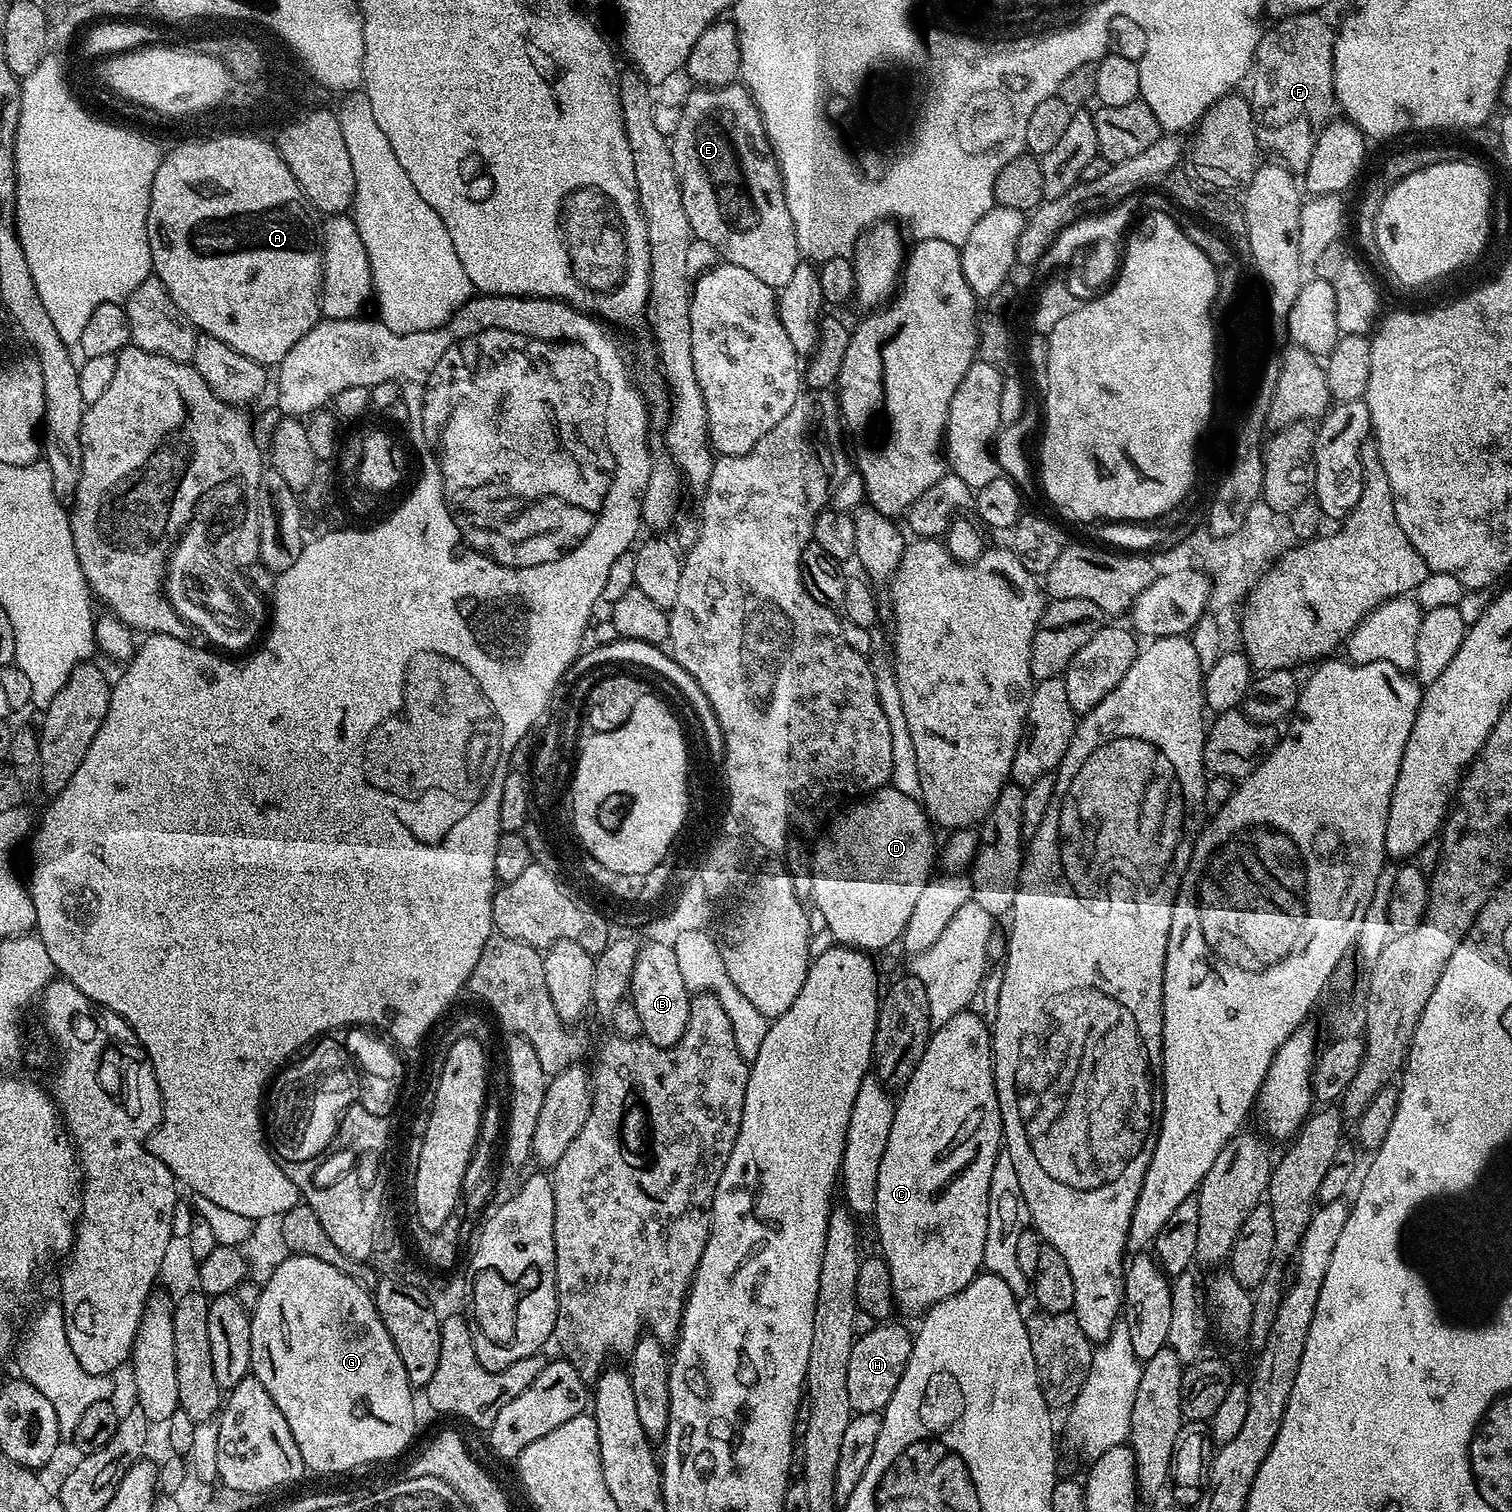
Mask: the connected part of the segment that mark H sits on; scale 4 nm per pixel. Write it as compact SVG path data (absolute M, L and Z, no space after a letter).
M879 1323L870 1333L857 1337L851 1348L846 1388L855 1413L879 1413L882 1409L885 1411L895 1399L893 1396L899 1384L901 1387L903 1383L914 1336L906 1327L894 1323Z

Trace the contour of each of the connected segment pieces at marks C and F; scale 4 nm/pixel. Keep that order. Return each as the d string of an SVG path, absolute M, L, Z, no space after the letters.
M965 1010L950 1022L935 1029L928 1039L926 1050L910 1078L910 1082L899 1093L896 1100L894 1122L890 1126L890 1139L886 1142L886 1154L882 1154L882 1166L878 1166L878 1194L876 1195L876 1236L880 1239L879 1251L889 1266L890 1282L895 1296L895 1307L901 1312L923 1314L939 1300L957 1296L967 1284L979 1276L983 1267L983 1251L986 1241L987 1203L990 1202L990 1176L995 1160L1002 1151L1004 1127L1000 1117L1000 1103L996 1097L996 1079L992 1073L992 1034L983 1015Z
M1319 11L1287 16L1284 20L1275 21L1271 26L1273 28L1269 32L1267 29L1261 35L1260 45L1256 47L1254 67L1250 72L1252 116L1258 129L1259 143L1265 149L1268 147L1276 155L1273 157L1279 163L1285 164L1294 174L1303 174L1310 166L1310 154L1314 154L1320 131L1332 123L1338 108L1332 69L1332 47L1336 44L1336 32Z

